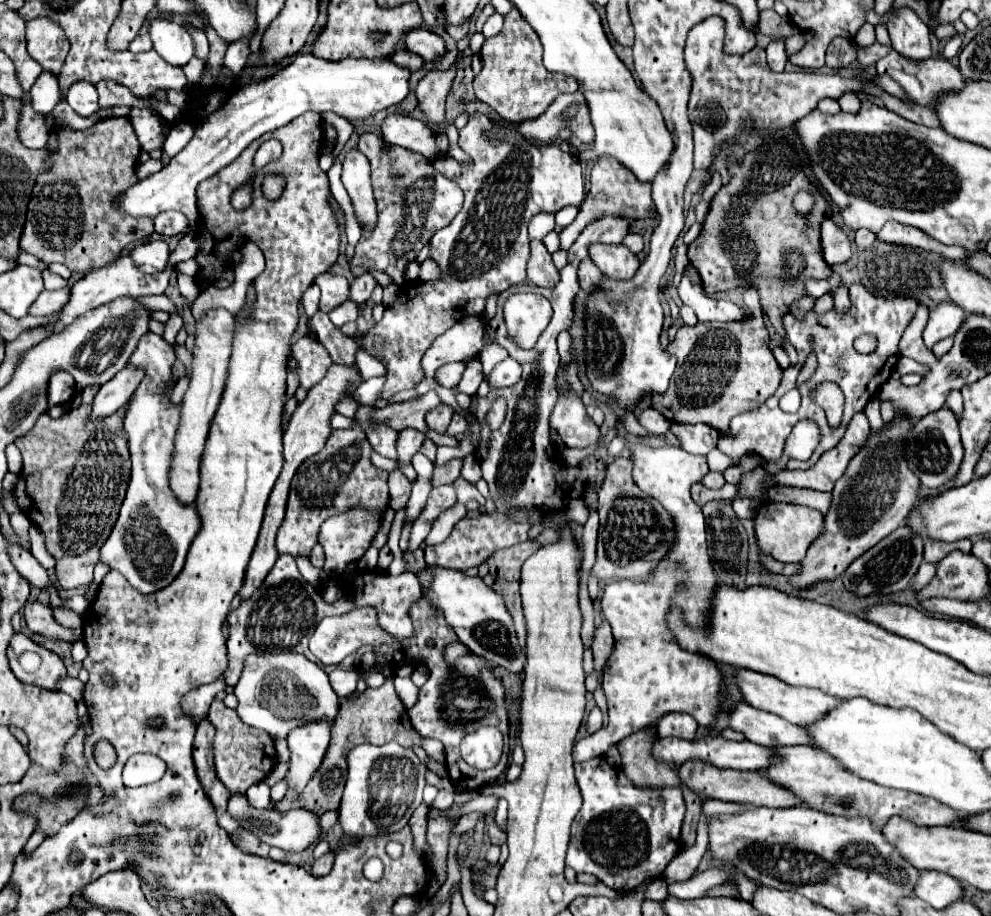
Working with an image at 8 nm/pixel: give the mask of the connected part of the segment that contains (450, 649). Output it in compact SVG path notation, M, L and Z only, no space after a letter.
M461 640L449 642L449 644L445 646L445 650L443 650L443 658L447 660L449 666L453 666L455 660L459 660L459 658L463 658L463 656L469 656L469 654L473 654L473 652L471 652Z

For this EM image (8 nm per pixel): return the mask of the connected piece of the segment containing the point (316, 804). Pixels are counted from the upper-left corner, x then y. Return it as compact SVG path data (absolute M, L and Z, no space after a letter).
M388 678L378 688L368 687L365 692L355 692L355 694L343 698L341 712L339 712L335 724L331 726L329 752L325 754L325 762L317 770L317 776L313 776L313 780L307 784L307 788L305 788L305 792L301 792L301 796L293 796L293 792L287 792L285 798L275 808L281 812L287 812L291 808L305 808L307 812L313 812L315 816L321 816L327 810L337 810L341 804L341 794L343 794L343 786L347 780L347 754L357 744L369 742L369 744L383 746L387 742L399 742L405 748L413 748L413 746L421 746L423 740L425 738L421 738L415 732L415 728L407 716L407 708L403 706L401 698L397 696L392 678Z

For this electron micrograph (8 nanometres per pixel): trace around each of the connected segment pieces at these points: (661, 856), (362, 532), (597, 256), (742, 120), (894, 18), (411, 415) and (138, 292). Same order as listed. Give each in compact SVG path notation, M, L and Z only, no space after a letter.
M601 756L587 762L575 763L574 771L583 794L583 806L577 814L577 832L571 832L565 864L577 874L587 872L597 876L601 882L605 882L617 892L629 892L637 884L641 884L641 880L661 874L679 850L679 832L685 814L685 800L681 796L681 788L639 790L625 778L625 774L611 768Z
M353 508L345 514L327 518L321 524L321 532L319 532L319 544L325 550L325 564L323 570L327 574L327 578L339 578L345 570L345 566L353 560L359 560L365 550L371 546L369 540L373 538L373 532L377 532L377 524L381 524L381 514L377 512L369 512L365 508Z
M591 244L589 252L591 252L591 260L597 264L597 268L613 280L629 280L635 276L635 272L641 266L637 254L633 254L623 244L617 244L617 246Z
M709 16L707 20L699 22L689 30L687 44L685 44L685 64L693 78L691 98L689 98L689 120L693 124L693 138L695 138L695 168L703 170L709 168L713 162L713 150L715 146L735 142L747 132L747 120L753 122L753 128L761 136L769 136L779 128L791 126L801 116L809 114L817 108L817 102L821 98L839 98L843 92L851 90L859 96L863 94L861 82L855 78L843 78L837 72L821 74L821 72L809 72L809 70L795 70L795 72L783 72L777 74L769 68L765 60L765 50L755 46L747 54L727 54L725 50L725 22L719 16Z
M909 6L891 8L887 30L893 48L901 52L901 56L909 56L911 60L925 60L931 56L929 26Z
M429 390L425 396L419 396L419 398L413 398L407 402L399 402L399 404L391 404L387 408L379 408L373 414L373 418L389 424L395 430L417 428L421 432L427 432L425 416L429 410L433 410L437 406L443 406L443 402L435 390Z
M121 256L121 260L117 260L115 264L107 266L107 268L101 268L97 272L91 272L87 274L85 278L81 280L75 280L69 290L71 290L71 298L69 302L59 310L59 320L57 322L51 322L49 328L51 328L51 334L59 334L63 332L75 318L83 316L85 312L105 304L105 302L111 302L119 296L133 296L133 298L141 298L141 296L149 296L149 294L163 294L167 284L169 284L170 276L174 271L175 266L168 263L165 270L160 274L141 274L135 264L127 258L127 256Z

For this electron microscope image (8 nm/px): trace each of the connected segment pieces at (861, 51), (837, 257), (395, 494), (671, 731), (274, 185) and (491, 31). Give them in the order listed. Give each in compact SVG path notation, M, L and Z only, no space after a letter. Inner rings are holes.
M873 42L873 44L867 46L867 48L857 46L857 60L859 60L861 66L871 66L871 64L875 64L879 58L883 58L885 54L889 54L891 50L893 50L891 46L883 46L883 44L879 44L879 42Z
M823 220L821 224L821 246L827 264L841 264L851 258L851 242L833 220Z
M401 468L389 472L389 500L393 510L399 510L405 504L401 500L409 500L411 486L413 486L411 480L401 472Z
M669 712L657 722L657 736L677 736L677 738L695 738L697 722L693 716L683 712Z
M267 176L267 180L263 182L263 192L269 194L271 198L277 198L277 194L281 194L283 184L281 184L281 176Z
M495 12L495 14L485 22L485 26L483 26L483 34L485 34L485 38L491 38L491 36L499 34L501 28L503 28L503 16Z

